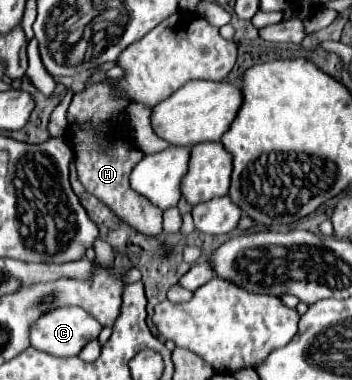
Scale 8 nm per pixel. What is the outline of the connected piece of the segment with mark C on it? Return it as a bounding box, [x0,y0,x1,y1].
[29,306,101,358]

